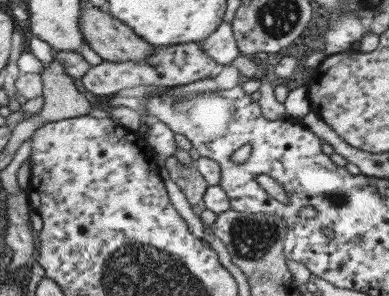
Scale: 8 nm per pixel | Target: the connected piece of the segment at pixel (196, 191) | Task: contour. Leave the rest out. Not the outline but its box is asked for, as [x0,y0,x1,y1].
[163,155,209,218]

